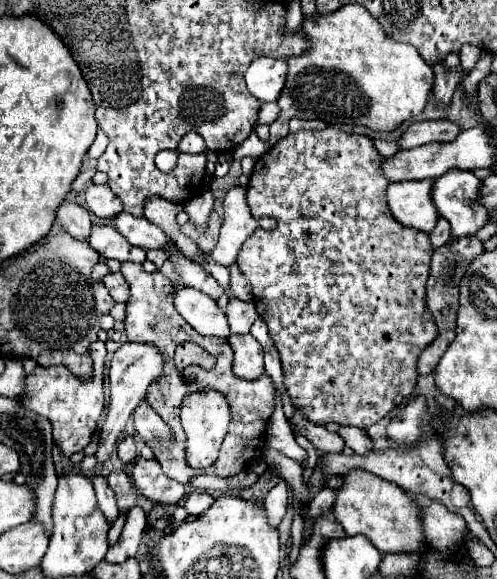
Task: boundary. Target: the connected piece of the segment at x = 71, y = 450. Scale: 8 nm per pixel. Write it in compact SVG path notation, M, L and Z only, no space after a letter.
M94 341L88 347L88 353L92 357L92 367L94 367L92 377L88 381L80 381L64 365L54 365L48 369L36 367L36 371L26 377L28 399L24 399L22 405L52 421L54 443L60 447L62 455L66 455L66 457L70 457L70 455L78 453L82 447L86 447L86 443L92 439L92 435L96 431L98 419L104 409L102 369L104 369L104 359L106 359L106 345L102 341Z

